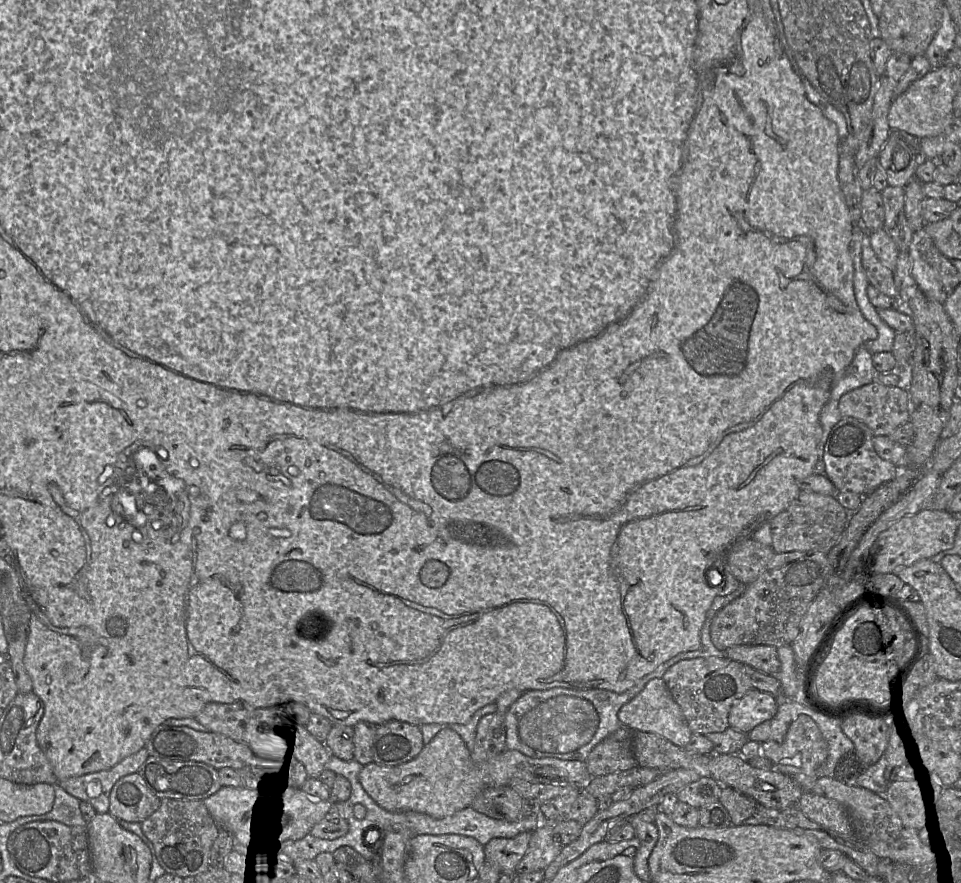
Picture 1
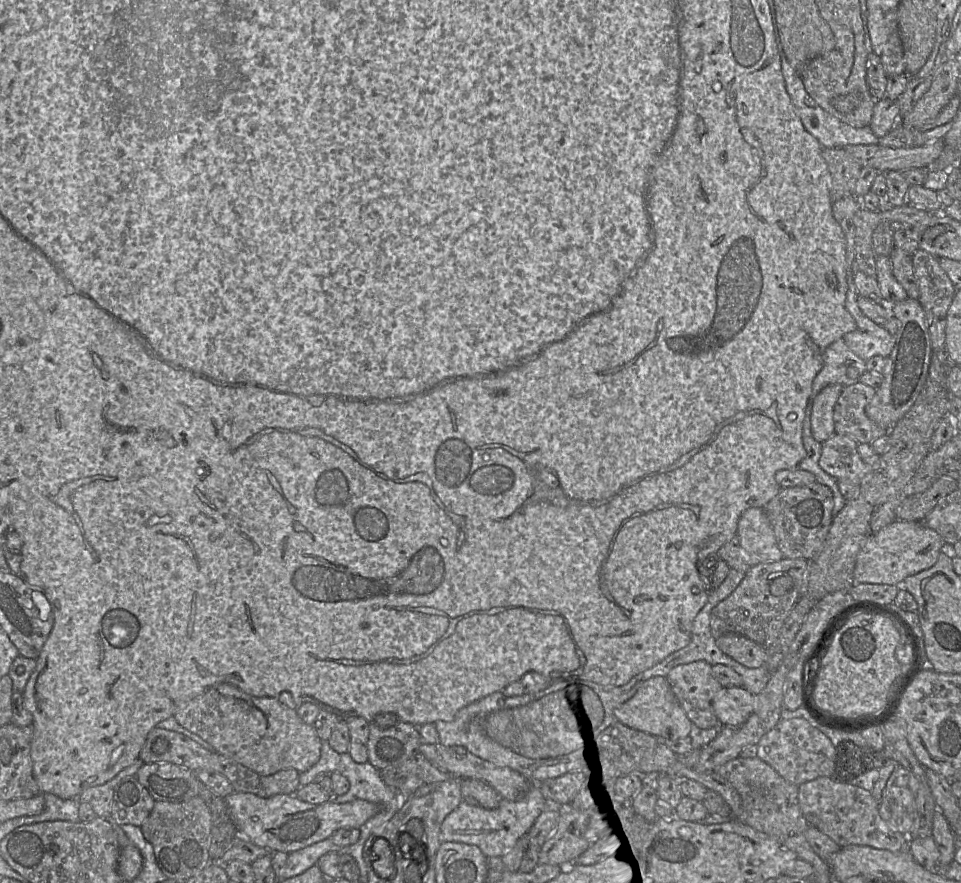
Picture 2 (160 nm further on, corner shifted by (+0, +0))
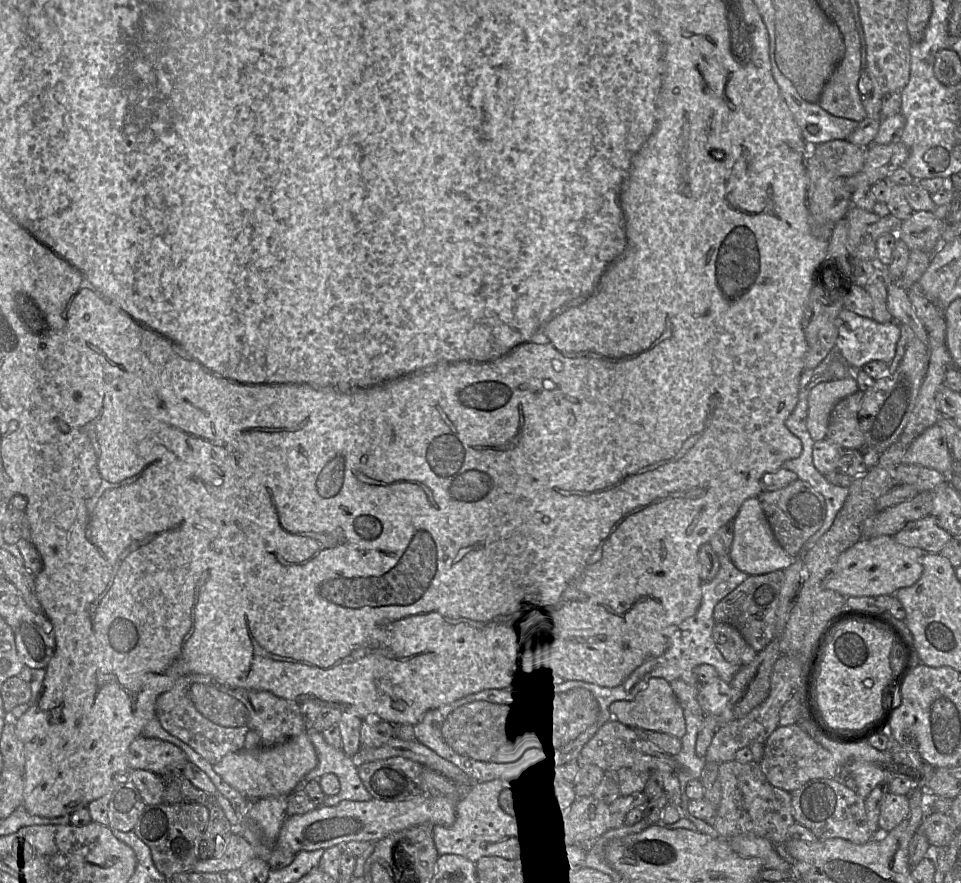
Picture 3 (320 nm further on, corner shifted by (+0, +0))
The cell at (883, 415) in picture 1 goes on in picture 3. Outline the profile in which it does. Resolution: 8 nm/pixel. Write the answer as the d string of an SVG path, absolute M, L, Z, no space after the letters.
M858 390L843 398L832 411L826 438L844 450L860 450L865 445L859 419L864 393Z

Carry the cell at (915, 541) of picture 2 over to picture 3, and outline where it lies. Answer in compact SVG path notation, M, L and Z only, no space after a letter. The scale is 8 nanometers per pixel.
M893 536L861 539L843 552L826 581L826 587L845 597L894 595L900 588L915 584L922 575L925 552L898 543Z

